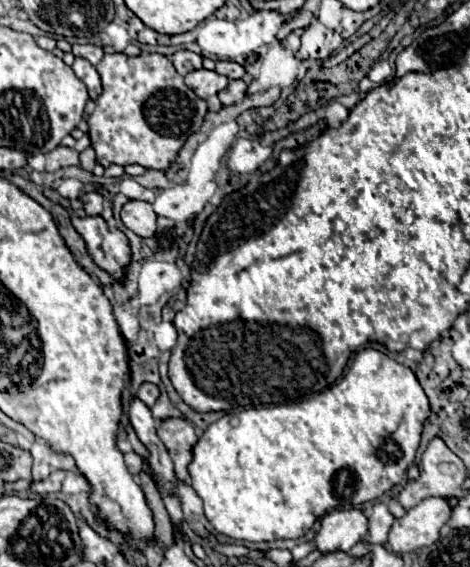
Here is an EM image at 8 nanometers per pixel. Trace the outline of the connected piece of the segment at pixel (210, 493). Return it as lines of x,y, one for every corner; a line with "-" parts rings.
365,348
365,350
357,352
353,366
343,376
343,380
329,386
327,390
311,394
299,402
252,406
239,411
227,412
221,420
209,424
205,428
205,432
201,434
201,438
197,440
197,444
193,446
193,460
187,468
189,476
191,476
191,488
203,500
205,518
209,520
209,524
213,526
215,532
229,536
233,540
247,540
247,542
271,542
271,540
279,540
279,538
295,540
295,538
301,538
323,514
327,514
335,508
353,508
363,502
375,500
375,498
383,496
385,492
389,492
395,484
399,484
407,472
407,466
415,460
415,452
417,452
419,440
421,440
421,428
423,428
423,422
427,420
427,416
429,416
429,402
427,402
427,396
425,396
421,384
417,382
415,374
411,372
411,368
401,366
399,362
391,360
387,354
383,354
379,350

